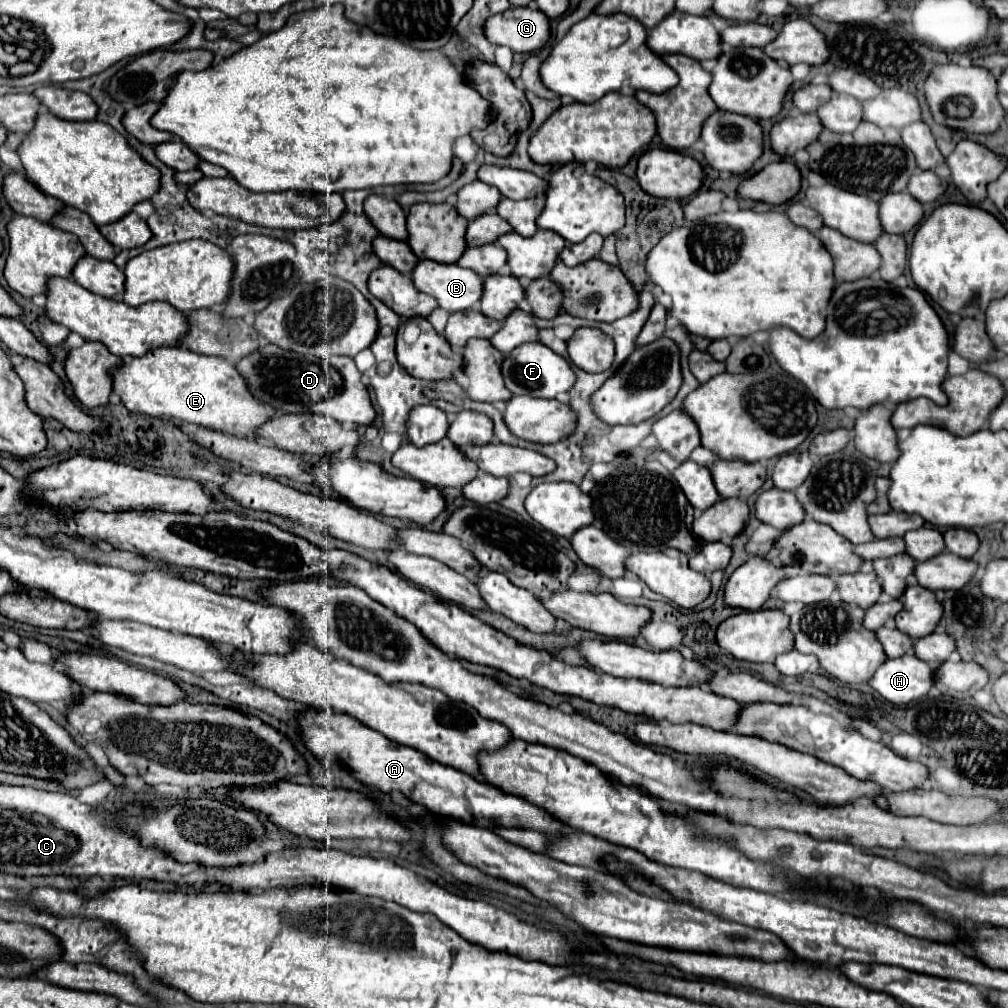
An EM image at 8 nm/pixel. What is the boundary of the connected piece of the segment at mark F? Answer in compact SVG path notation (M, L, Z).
M526 342L514 348L510 354L504 356L500 370L502 370L504 384L512 394L526 394L534 398L554 398L560 392L568 392L570 386L574 384L574 372L570 364L540 342Z

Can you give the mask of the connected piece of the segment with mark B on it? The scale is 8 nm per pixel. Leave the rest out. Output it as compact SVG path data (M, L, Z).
M420 260L410 278L420 292L434 296L448 312L474 308L482 298L482 278L458 264Z

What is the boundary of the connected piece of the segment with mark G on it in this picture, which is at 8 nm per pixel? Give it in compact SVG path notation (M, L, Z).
M508 8L484 22L484 36L492 44L502 44L514 52L530 54L542 48L550 38L550 22L538 8Z

